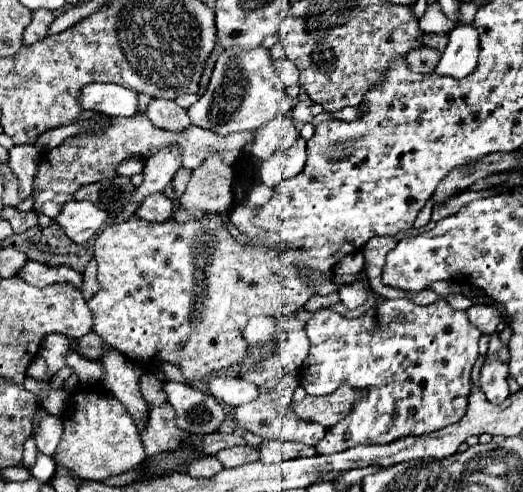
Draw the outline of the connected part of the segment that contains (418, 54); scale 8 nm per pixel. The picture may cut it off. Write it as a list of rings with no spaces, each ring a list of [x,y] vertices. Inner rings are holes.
[[[428,46],[416,48],[408,54],[408,64],[412,64],[414,72],[432,72],[436,68],[438,60],[440,60],[440,56]]]

